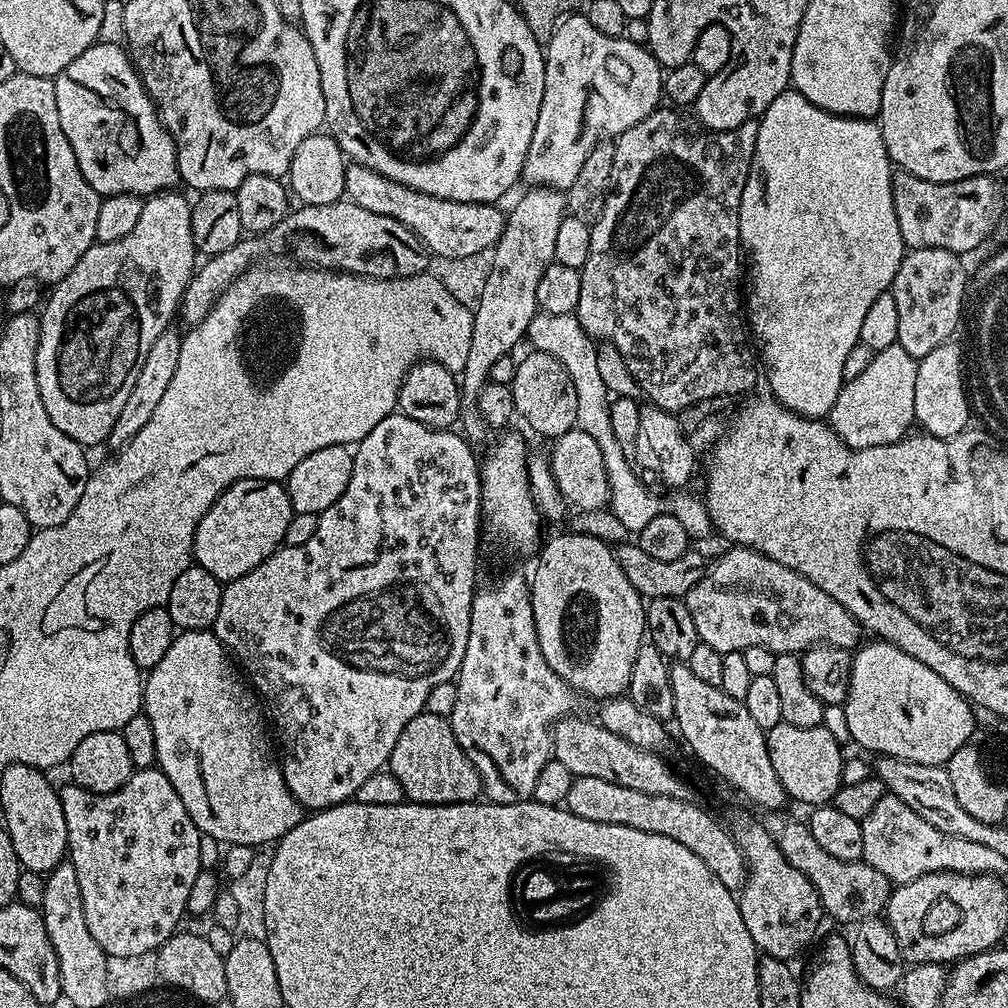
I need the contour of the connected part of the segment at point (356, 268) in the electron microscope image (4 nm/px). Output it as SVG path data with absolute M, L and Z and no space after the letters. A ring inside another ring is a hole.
M341 198L335 200L333 204L323 204L322 206L305 204L293 207L289 211L288 217L280 223L279 228L271 228L268 232L262 232L259 235L245 235L234 246L230 246L230 250L222 250L222 254L207 257L188 280L184 296L180 300L179 319L184 319L185 325L188 326L200 324L202 318L208 313L208 309L215 304L217 296L240 273L248 271L249 268L253 267L254 262L259 261L256 259L259 258L260 252L264 256L278 255L280 243L283 240L285 246L288 247L289 254L296 259L293 261L297 265L309 268L352 272L355 276L369 276L375 280L397 280L403 276L418 276L429 271L430 253L428 249L424 247L424 243L418 238L418 234L414 234L414 230L402 226L402 222L398 222L386 214L374 214L374 210L362 210L362 206L358 206L347 198Z

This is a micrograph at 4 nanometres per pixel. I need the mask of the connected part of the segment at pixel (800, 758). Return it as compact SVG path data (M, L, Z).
M781 722L767 729L766 735L774 774L778 774L778 782L782 782L789 797L807 806L829 803L841 786L846 756L840 753L840 744L828 726L790 726Z

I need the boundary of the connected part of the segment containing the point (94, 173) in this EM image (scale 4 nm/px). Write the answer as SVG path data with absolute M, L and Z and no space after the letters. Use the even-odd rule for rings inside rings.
M91 44L66 70L54 77L56 97L58 98L58 122L62 122L62 134L70 142L70 150L74 150L74 158L78 158L78 170L82 170L82 178L94 186L100 197L130 194L147 198L158 192L171 189L177 183L176 147L172 135L164 129L160 115L156 113L156 105L148 97L140 75L132 65L132 57L118 44Z

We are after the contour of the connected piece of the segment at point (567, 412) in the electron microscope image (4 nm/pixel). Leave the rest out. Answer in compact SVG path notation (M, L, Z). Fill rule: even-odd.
M537 349L530 350L524 358L517 361L515 376L511 382L511 390L514 394L514 404L517 417L523 419L529 428L540 436L546 437L546 440L553 440L562 434L568 433L576 425L578 412L578 398L576 390L567 370L562 366L558 359L546 351Z

